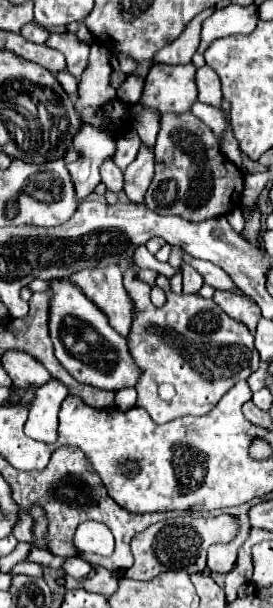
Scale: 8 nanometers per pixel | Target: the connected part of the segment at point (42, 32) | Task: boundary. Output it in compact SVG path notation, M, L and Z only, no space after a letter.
M32 20L32 22L28 22L28 24L22 26L22 36L24 36L26 40L30 40L30 42L42 44L42 42L46 42L46 38L50 36L50 32L48 32L46 28L42 28L40 24L36 24L36 20Z

